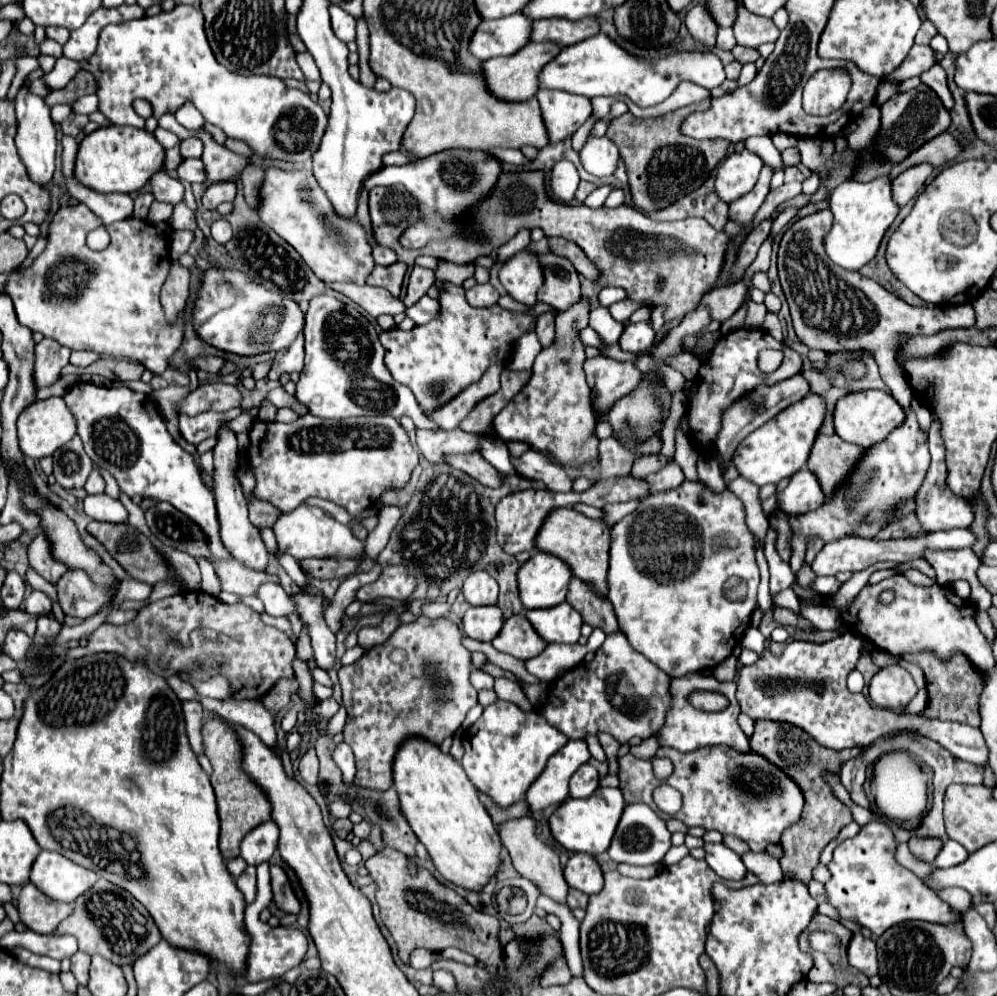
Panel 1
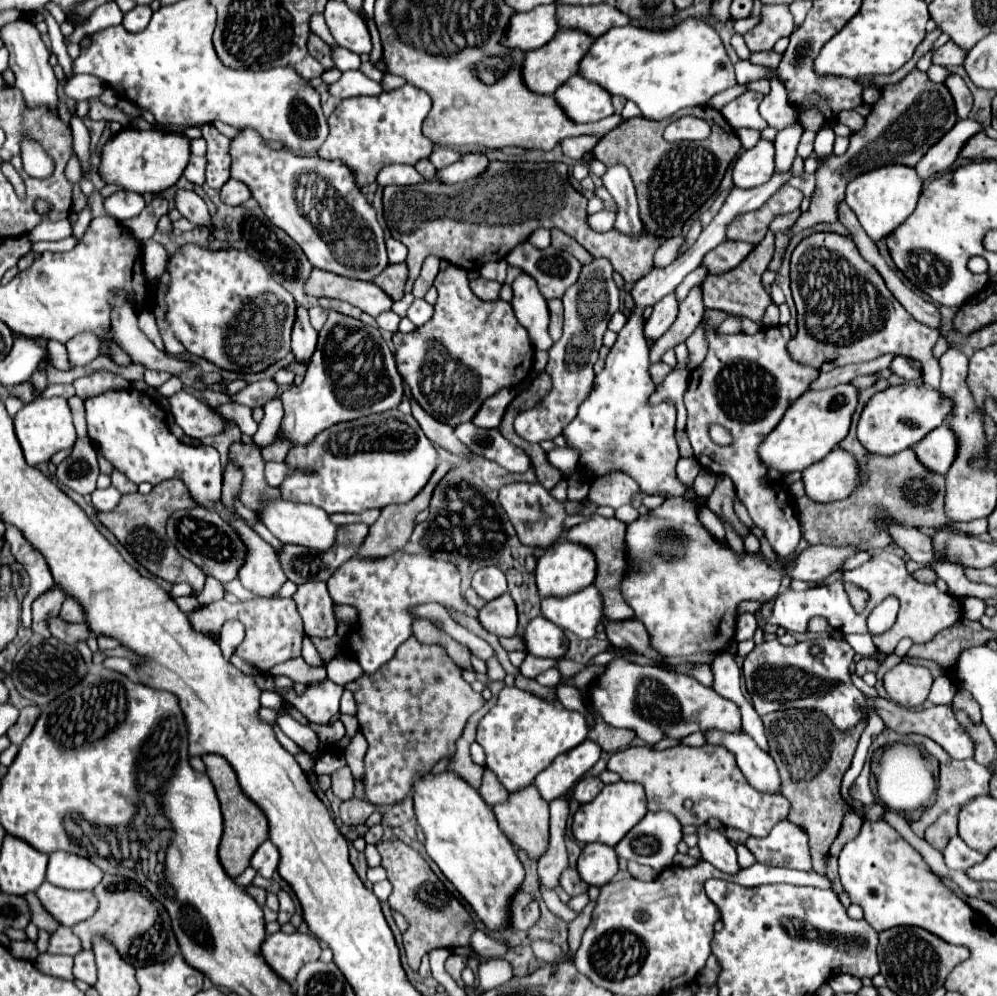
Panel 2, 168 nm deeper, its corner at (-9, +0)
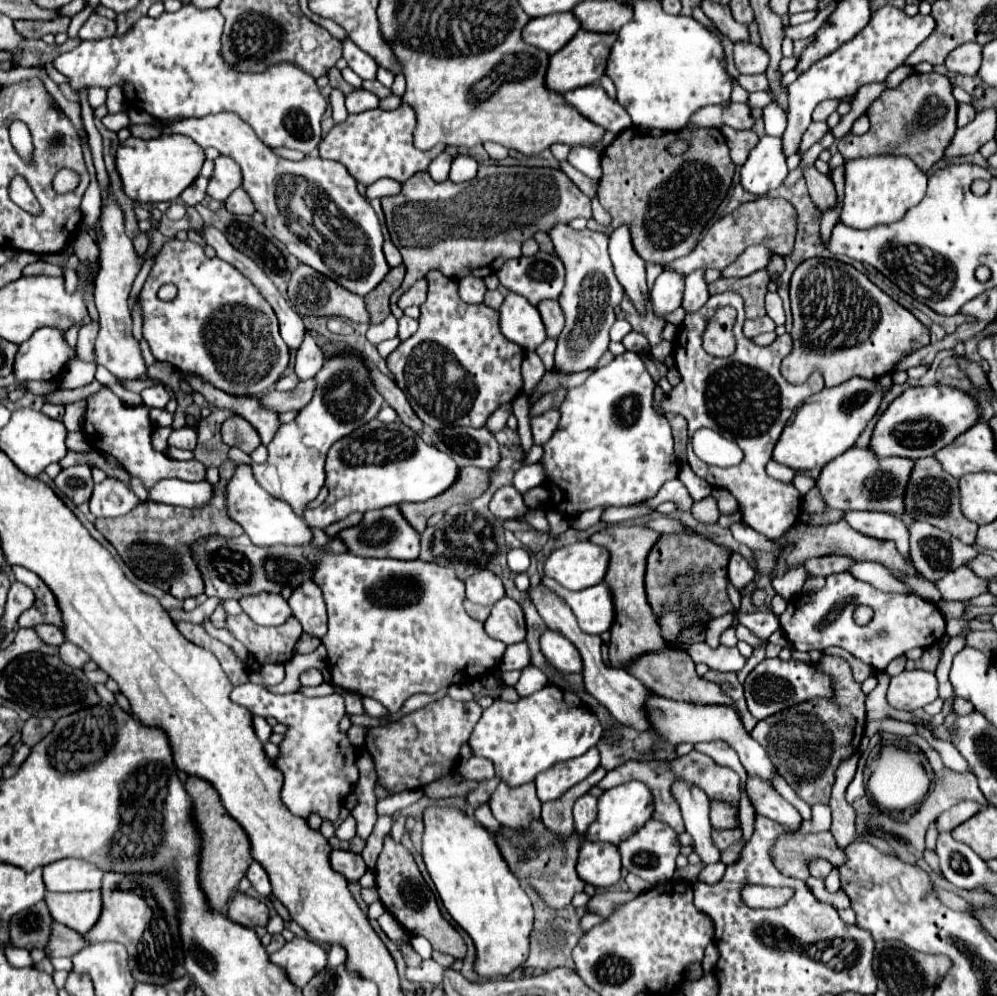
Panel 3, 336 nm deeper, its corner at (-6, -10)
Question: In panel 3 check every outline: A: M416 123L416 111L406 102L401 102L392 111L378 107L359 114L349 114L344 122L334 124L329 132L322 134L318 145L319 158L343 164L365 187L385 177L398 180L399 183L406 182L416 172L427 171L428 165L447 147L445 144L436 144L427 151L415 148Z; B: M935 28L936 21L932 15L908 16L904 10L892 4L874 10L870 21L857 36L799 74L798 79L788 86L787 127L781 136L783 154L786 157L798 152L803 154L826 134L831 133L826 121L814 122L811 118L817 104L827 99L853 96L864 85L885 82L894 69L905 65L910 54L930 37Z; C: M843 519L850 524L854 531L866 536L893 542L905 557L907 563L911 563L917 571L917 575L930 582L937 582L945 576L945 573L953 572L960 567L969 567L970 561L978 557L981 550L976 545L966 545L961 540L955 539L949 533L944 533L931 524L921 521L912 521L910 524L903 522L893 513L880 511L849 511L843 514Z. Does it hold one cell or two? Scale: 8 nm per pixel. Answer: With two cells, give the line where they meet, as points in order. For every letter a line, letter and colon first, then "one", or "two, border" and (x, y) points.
A: one
B: two, border (813, 121), (805, 129), (800, 139), (799, 151)
C: two, border (908, 524), (909, 556), (912, 563)

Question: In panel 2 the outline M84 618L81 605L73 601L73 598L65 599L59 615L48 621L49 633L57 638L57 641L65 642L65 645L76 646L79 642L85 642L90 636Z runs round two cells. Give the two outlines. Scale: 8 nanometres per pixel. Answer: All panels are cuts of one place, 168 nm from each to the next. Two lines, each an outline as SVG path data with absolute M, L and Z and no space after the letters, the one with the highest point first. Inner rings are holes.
M73 598L65 599L58 616L61 617L62 621L72 624L84 623L85 618L81 605L78 605L77 601L73 601Z
M60 616L48 621L48 630L57 641L65 642L65 645L76 646L79 642L85 642L90 636L86 623L72 624L61 620Z

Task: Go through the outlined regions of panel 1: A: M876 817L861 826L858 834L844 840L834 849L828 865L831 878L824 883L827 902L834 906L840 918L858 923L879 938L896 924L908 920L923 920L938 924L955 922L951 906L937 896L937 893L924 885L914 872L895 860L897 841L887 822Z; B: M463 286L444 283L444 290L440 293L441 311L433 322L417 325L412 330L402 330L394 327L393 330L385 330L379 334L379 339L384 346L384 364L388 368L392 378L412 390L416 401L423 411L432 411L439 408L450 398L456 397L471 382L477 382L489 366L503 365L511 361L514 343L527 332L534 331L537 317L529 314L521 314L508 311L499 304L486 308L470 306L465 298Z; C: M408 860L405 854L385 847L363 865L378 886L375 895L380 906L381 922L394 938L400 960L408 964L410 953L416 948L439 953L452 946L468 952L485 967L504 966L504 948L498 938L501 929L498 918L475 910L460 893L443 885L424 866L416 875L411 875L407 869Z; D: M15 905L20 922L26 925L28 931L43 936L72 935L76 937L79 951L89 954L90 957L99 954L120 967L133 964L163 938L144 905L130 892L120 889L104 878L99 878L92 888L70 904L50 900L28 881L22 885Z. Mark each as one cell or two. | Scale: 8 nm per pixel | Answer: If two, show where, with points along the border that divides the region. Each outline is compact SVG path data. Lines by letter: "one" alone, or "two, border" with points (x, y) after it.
A: one
B: one
C: one
D: two, border (73, 903), (71, 911), (55, 928), (53, 934)

